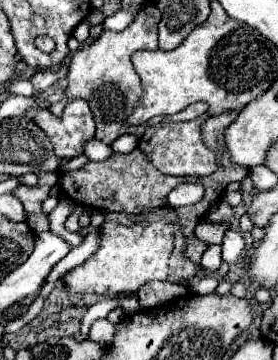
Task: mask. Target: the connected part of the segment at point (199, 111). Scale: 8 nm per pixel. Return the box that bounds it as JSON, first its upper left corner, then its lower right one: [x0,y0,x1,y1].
[167,102,207,122]

